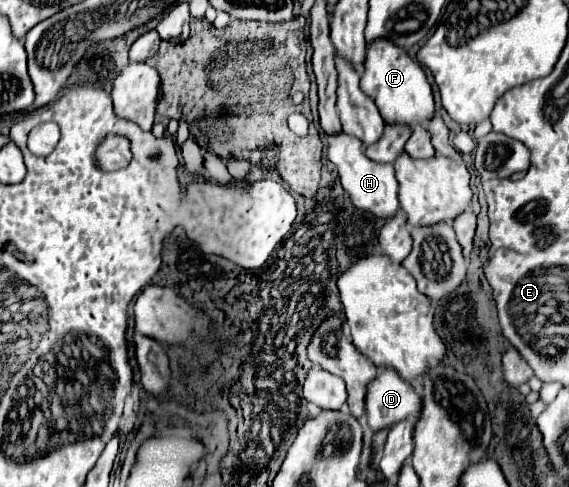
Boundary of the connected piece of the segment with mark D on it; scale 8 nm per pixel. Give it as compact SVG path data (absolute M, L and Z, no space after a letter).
M378 371L366 393L366 417L372 431L392 427L406 417L418 417L420 397L394 371Z

